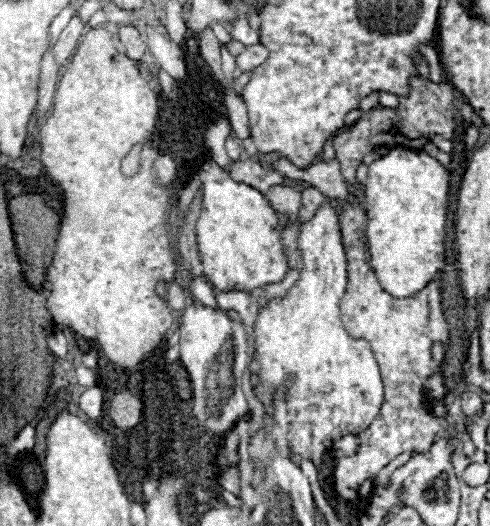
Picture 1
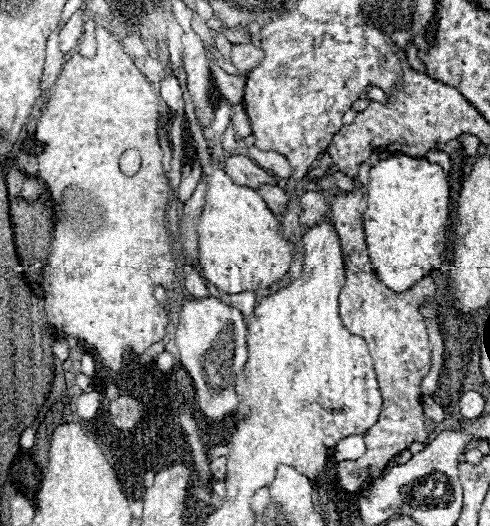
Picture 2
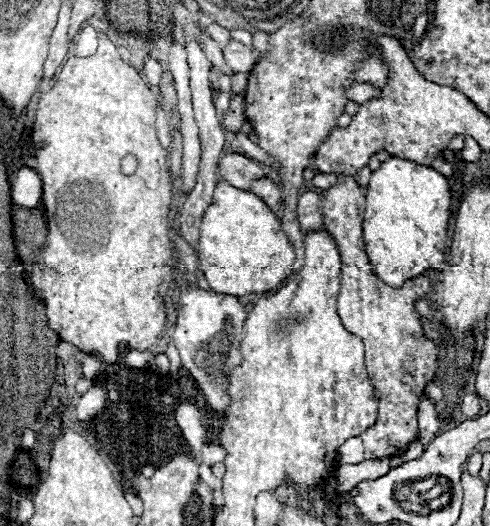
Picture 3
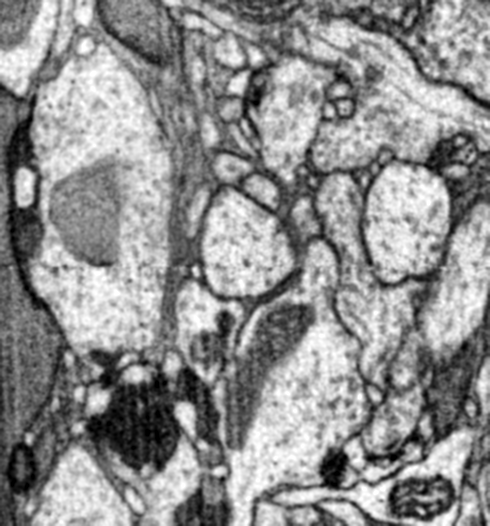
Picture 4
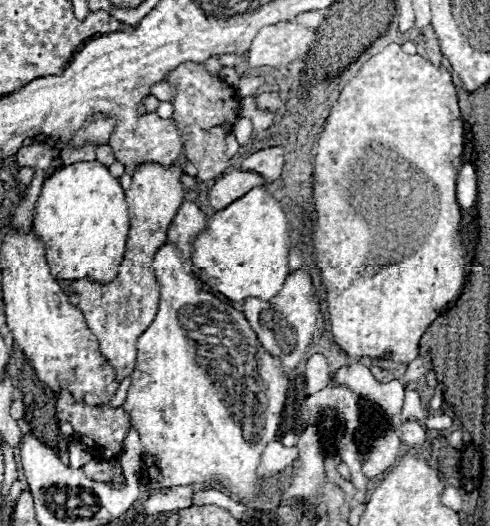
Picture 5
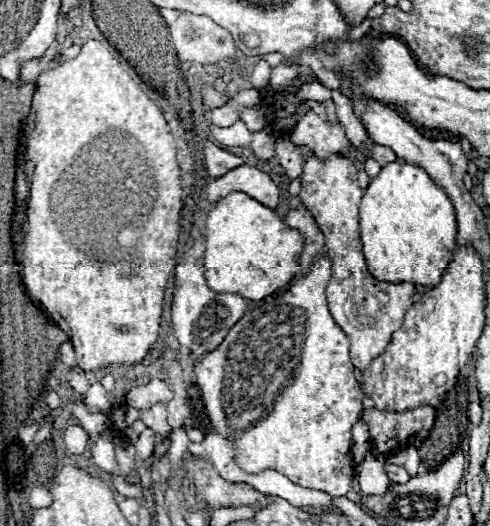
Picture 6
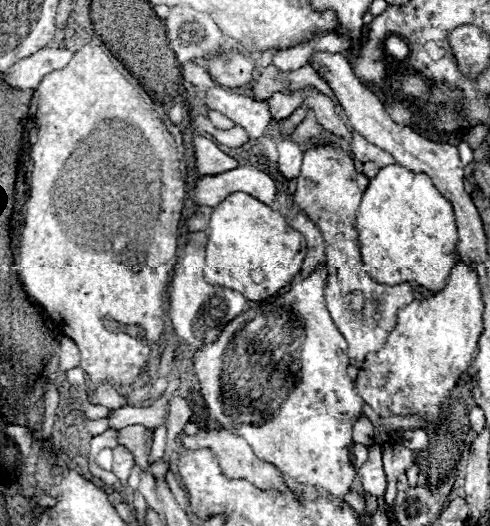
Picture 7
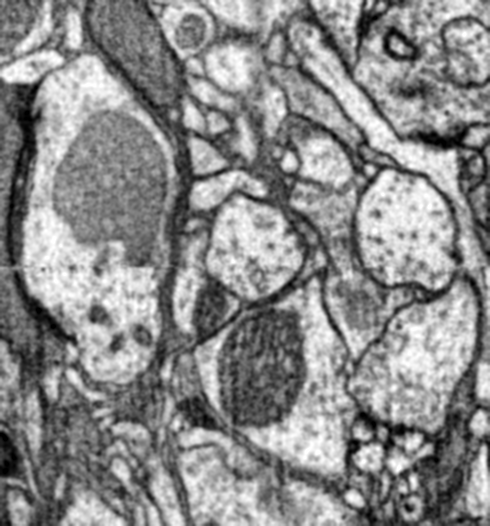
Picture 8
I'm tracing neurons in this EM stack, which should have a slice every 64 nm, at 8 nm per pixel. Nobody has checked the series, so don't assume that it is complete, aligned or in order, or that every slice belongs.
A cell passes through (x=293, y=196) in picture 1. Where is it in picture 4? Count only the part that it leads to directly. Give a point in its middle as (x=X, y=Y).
(x=269, y=194)

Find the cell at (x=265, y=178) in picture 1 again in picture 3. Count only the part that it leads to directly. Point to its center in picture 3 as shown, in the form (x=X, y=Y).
(x=240, y=171)

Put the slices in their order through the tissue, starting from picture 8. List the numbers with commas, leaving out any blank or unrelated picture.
8, 7, 6, 5, 4, 3, 2, 1

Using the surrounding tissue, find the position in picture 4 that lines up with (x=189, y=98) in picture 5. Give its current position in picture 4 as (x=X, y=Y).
(x=300, y=98)

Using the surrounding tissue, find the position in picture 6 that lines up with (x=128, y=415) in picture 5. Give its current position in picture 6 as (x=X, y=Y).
(x=361, y=415)

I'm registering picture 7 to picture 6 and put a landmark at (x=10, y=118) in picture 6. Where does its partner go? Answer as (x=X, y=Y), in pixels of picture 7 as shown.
(x=10, y=118)

